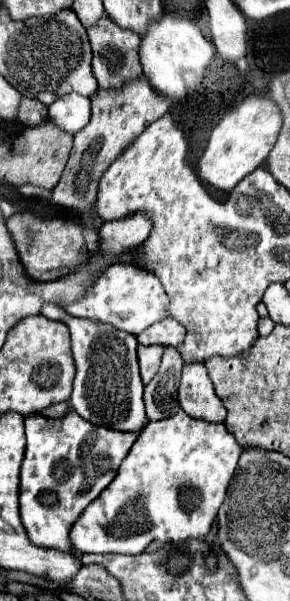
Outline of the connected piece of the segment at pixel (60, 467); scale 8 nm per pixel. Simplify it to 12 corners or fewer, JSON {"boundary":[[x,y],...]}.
{"boundary":[[25,417],[19,485],[31,543],[71,551],[71,523],[137,435]]}

